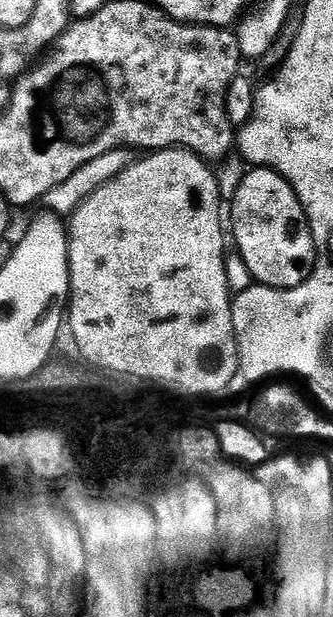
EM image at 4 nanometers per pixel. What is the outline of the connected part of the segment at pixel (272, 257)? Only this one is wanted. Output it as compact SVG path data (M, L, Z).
M254 167L241 180L237 193L233 196L233 228L231 224L231 240L237 243L241 251L241 260L245 268L254 276L258 285L267 288L294 288L303 282L317 267L317 242L313 238L313 231L301 205L301 199L286 180L274 172L272 168Z

